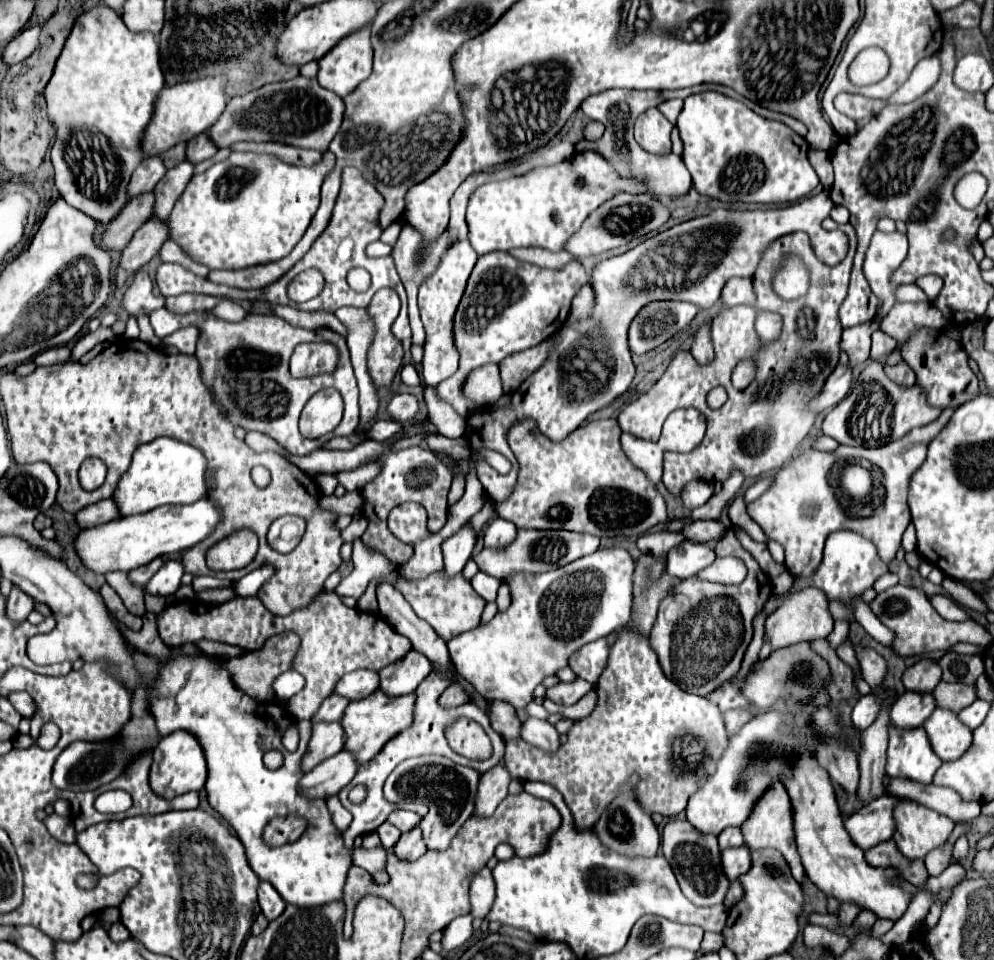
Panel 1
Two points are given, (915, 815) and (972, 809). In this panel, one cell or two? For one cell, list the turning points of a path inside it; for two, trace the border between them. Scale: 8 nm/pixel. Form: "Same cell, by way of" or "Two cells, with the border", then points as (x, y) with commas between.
Two cells, with the border (897, 798), (908, 798), (913, 800), (913, 802), (921, 803), (921, 806), (929, 807), (940, 813), (940, 815), (949, 817), (955, 824)

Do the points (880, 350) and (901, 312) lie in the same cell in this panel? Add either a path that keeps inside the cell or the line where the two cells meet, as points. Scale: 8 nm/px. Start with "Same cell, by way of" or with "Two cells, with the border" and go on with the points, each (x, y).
Two cells, with the border (879, 330), (884, 331), (886, 335), (889, 335), (890, 337), (896, 339), (896, 341), (899, 344)

